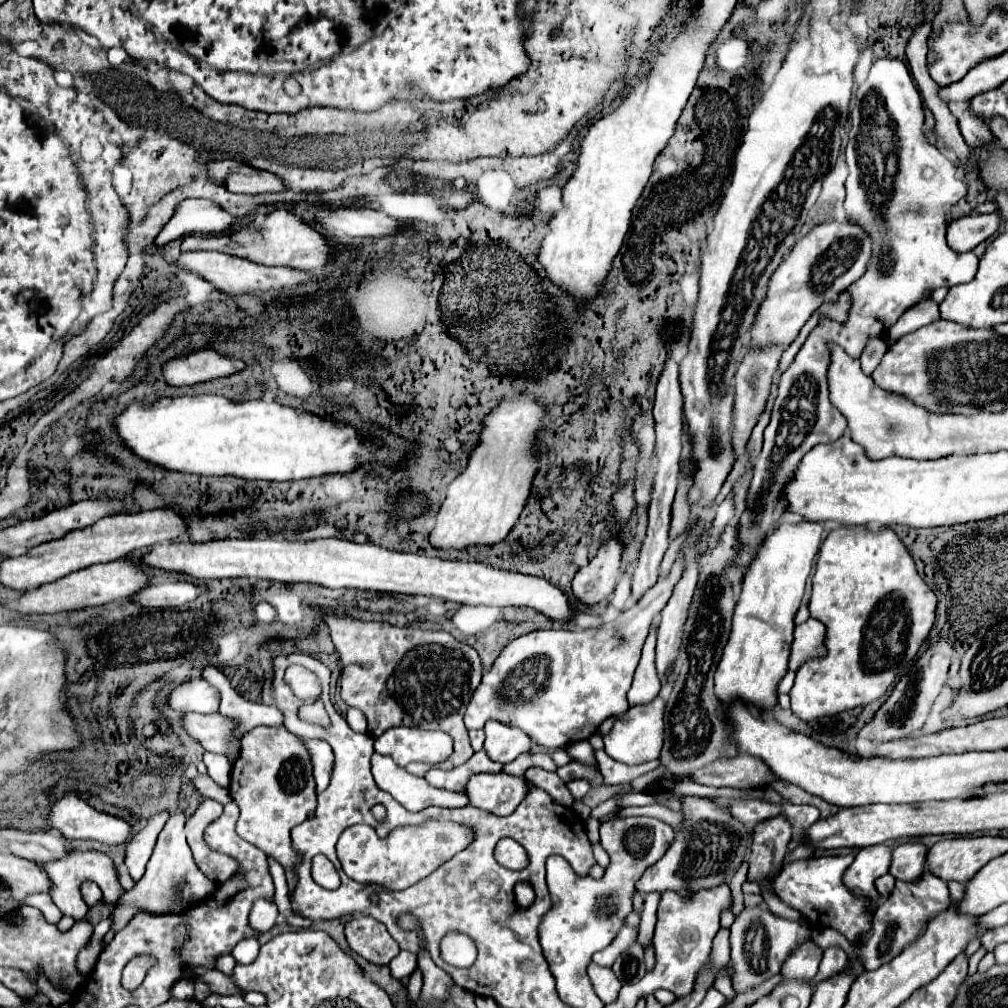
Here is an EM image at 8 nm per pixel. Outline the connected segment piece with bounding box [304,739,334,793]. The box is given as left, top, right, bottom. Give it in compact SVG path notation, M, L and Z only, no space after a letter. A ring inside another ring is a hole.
M310 739L304 741L310 755L312 755L312 763L314 763L314 779L316 779L316 791L324 791L330 783L330 773L332 773L332 747L326 741L318 741L318 739Z

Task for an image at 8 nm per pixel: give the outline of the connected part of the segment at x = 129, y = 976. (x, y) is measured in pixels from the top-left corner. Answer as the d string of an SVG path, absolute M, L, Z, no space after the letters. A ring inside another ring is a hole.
M138 955L124 967L124 987L126 989L136 989L144 981L150 959L152 959L150 955Z

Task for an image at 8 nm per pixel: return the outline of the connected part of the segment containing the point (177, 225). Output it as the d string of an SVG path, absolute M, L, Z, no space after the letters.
M184 199L172 219L162 227L154 239L156 247L164 247L174 239L186 235L218 235L234 223L234 217L224 211L218 203L208 199Z

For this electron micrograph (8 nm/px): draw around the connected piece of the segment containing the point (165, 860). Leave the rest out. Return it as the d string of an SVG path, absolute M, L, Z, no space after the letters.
M180 811L176 815L172 815L162 833L158 835L158 843L154 847L154 853L148 861L146 873L144 877L136 883L136 887L132 891L126 891L118 903L114 905L110 917L112 917L112 931L120 931L124 925L128 925L128 921L138 915L138 913L152 913L152 915L162 915L162 913L170 913L170 909L176 903L190 903L190 901L200 901L208 895L214 893L216 883L212 883L194 863L192 859L192 851L186 843L186 835L184 835L184 821L186 815Z

